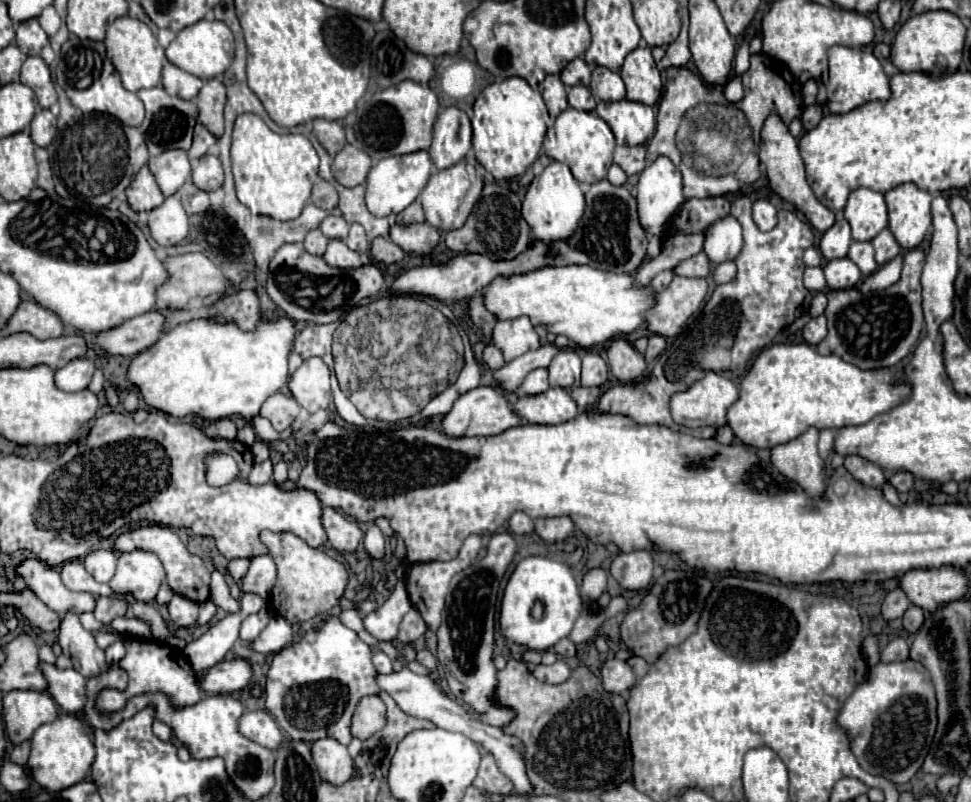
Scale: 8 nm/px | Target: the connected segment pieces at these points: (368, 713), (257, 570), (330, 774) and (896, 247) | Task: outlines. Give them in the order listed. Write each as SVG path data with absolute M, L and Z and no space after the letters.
M364 696L352 718L352 736L368 740L386 726L386 706L378 696Z
M270 554L256 556L250 564L250 572L242 580L242 592L256 592L262 598L268 598L274 582L276 582L276 564L272 556Z
M322 738L312 744L312 756L322 780L330 784L344 784L354 774L354 760L346 746L334 738Z
M884 228L874 240L872 240L874 248L876 248L876 262L878 266L884 266L886 262L890 262L894 256L900 254L900 244L896 242L896 238L892 236L892 232L888 228Z

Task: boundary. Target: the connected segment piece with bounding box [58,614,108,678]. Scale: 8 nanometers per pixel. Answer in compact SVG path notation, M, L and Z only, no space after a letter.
M76 614L64 616L58 632L58 642L62 652L72 660L74 670L78 670L82 676L92 678L108 670L104 650L96 646L92 632L80 624Z

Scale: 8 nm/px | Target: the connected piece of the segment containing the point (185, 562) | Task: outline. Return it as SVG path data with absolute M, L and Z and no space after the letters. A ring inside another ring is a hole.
M142 526L138 530L124 532L122 536L116 538L114 548L120 552L146 550L146 552L156 554L160 558L160 562L164 564L168 586L176 594L180 594L180 596L184 596L196 604L202 604L210 598L210 572L206 570L204 562L196 554L188 552L188 548L182 544L182 540L172 532L172 528L168 528L168 526Z

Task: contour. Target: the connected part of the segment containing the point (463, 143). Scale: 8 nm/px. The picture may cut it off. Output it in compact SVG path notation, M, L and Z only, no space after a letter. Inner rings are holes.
M448 106L434 122L434 140L430 146L430 158L436 168L450 168L466 156L472 148L472 126L468 116L456 106Z

